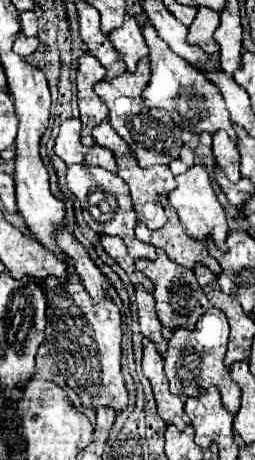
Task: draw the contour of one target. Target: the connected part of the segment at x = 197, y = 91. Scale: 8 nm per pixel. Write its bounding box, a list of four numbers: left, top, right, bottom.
[142,23,236,139]

